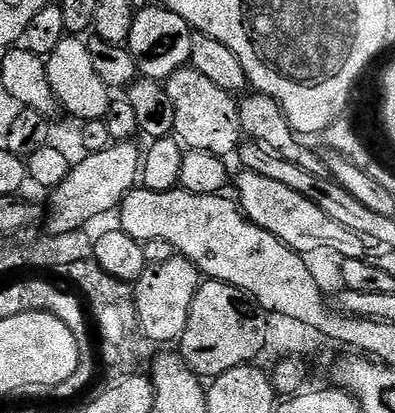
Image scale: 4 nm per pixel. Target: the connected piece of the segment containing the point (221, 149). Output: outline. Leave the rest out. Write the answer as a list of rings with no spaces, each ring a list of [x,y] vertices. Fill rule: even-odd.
[[[191,66],[177,69],[166,80],[166,87],[170,102],[174,102],[175,135],[185,149],[228,158],[232,151],[233,155],[241,147],[239,103],[233,93],[222,90],[222,86],[214,86],[206,74],[198,74],[198,70]]]

